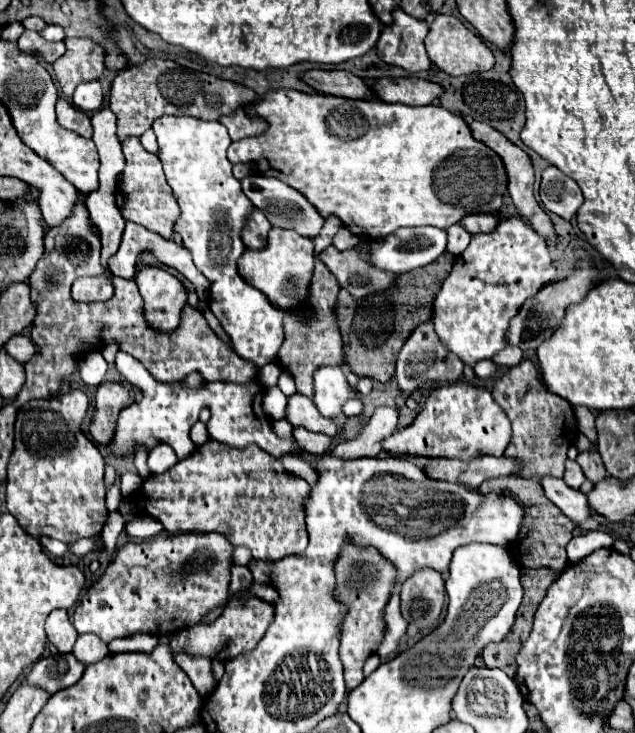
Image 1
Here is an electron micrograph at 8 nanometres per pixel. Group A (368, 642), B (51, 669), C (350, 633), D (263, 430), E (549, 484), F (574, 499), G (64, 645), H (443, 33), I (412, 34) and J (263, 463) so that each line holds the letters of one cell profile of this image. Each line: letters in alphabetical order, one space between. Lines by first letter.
A C
B
D
E F
G
H
I
J

